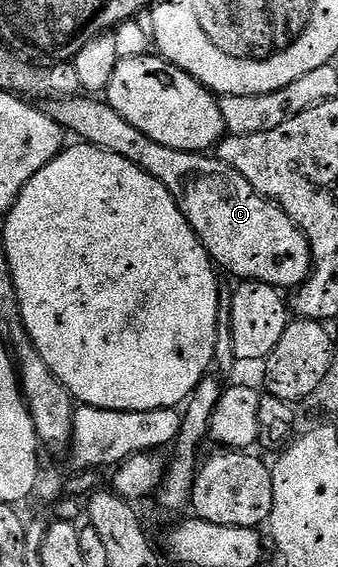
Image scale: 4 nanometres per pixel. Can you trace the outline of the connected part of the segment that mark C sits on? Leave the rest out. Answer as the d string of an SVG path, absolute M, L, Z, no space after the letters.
M97 98L52 99L45 104L44 110L48 117L52 117L52 121L62 126L63 132L70 134L71 131L72 134L79 135L82 138L79 140L83 144L99 147L108 153L116 153L132 161L132 165L156 177L156 181L160 181L160 185L164 185L164 189L172 193L180 213L184 213L188 225L192 225L192 229L197 233L198 239L211 259L223 272L231 271L236 277L235 280L267 283L279 289L287 289L286 287L297 289L306 282L312 270L310 246L306 240L306 234L290 220L288 213L284 213L275 203L271 203L259 191L252 189L252 185L248 185L243 175L236 173L236 169L232 169L221 159L197 151L168 149L168 145L160 145L160 141L152 141L152 137L140 133L136 125L128 125L128 121L124 121L124 117L120 117L120 113L116 113L116 109L112 109L109 103L105 101L97 103L94 99Z

